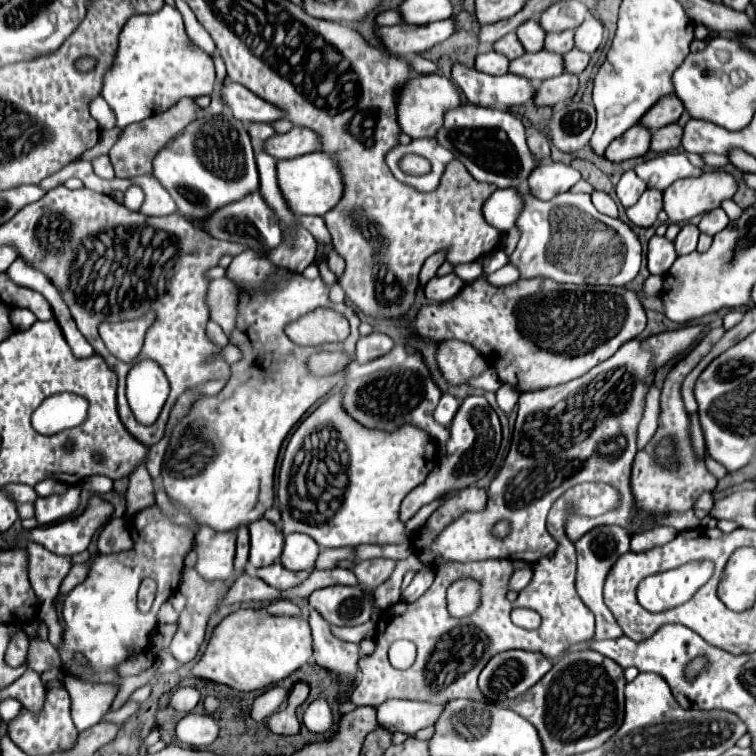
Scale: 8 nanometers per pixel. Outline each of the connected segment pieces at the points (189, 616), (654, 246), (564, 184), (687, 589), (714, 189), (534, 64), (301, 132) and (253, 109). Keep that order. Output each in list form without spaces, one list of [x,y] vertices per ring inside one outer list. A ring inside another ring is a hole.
[[[186,567],[182,571],[182,579],[180,579],[180,591],[184,595],[188,595],[188,605],[186,609],[180,613],[180,629],[174,635],[172,643],[170,643],[170,653],[180,661],[180,663],[188,663],[198,655],[200,643],[204,639],[204,629],[206,629],[206,621],[210,619],[212,611],[216,609],[216,603],[222,599],[222,595],[226,593],[226,589],[230,587],[230,583],[204,583],[204,579],[190,567]]]
[[[654,235],[648,243],[648,269],[652,275],[664,275],[672,263],[676,261],[676,251],[674,243],[668,241],[666,237]]]
[[[546,161],[540,163],[528,177],[528,185],[534,197],[538,199],[552,199],[558,193],[568,191],[572,185],[576,185],[582,179],[582,175],[566,163],[558,161]]]
[[[698,561],[642,579],[638,585],[638,603],[654,613],[686,603],[702,583],[712,575],[712,563]]]
[[[704,171],[700,177],[688,177],[674,181],[664,191],[664,211],[672,223],[690,221],[692,217],[704,215],[724,199],[736,193],[736,181],[730,173]]]
[[[552,51],[524,53],[522,57],[510,61],[510,73],[532,79],[534,83],[542,83],[564,73],[564,55],[556,55]]]
[[[294,127],[286,135],[274,135],[264,145],[264,151],[276,159],[294,159],[320,149],[320,135],[306,127]]]
[[[228,79],[224,81],[220,93],[222,93],[226,107],[242,123],[270,123],[272,125],[274,121],[280,121],[286,117],[286,113],[280,107],[260,99],[246,87],[232,83]]]

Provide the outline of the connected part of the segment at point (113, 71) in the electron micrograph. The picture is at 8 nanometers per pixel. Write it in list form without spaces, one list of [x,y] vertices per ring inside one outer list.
[[[164,5],[156,13],[128,19],[120,33],[114,63],[104,73],[100,95],[114,111],[116,127],[126,127],[170,109],[182,97],[210,95],[214,79],[212,57],[188,39],[180,11],[172,5]]]

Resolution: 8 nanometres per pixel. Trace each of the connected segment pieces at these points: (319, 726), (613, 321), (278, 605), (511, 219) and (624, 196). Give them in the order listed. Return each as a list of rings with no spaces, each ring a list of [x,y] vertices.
[[[318,695],[306,709],[304,713],[304,725],[308,727],[308,731],[312,733],[326,733],[334,729],[334,717],[332,717],[332,709],[326,701],[324,695]]]
[[[476,279],[472,283],[468,283],[454,299],[442,303],[442,305],[426,305],[420,309],[420,313],[416,315],[416,321],[412,323],[412,327],[422,335],[422,337],[430,337],[432,341],[446,341],[446,339],[458,339],[458,341],[466,341],[468,345],[476,347],[476,351],[480,351],[480,355],[486,359],[486,363],[496,371],[498,379],[510,387],[514,387],[518,393],[524,393],[524,391],[538,391],[538,389],[546,389],[546,387],[554,387],[554,385],[560,385],[560,383],[566,383],[574,377],[580,377],[584,373],[588,373],[588,369],[592,369],[594,365],[606,361],[608,357],[614,355],[614,351],[634,339],[636,335],[640,335],[644,331],[642,327],[642,319],[646,323],[646,315],[642,315],[644,309],[640,305],[640,295],[634,293],[634,291],[628,291],[628,289],[622,289],[622,287],[590,287],[590,285],[560,285],[552,279],[518,279],[516,283],[508,285],[508,287],[494,287],[490,285],[486,279]]]
[[[276,599],[266,607],[266,611],[270,615],[300,615],[298,605],[294,605],[290,599]]]
[[[496,189],[482,205],[482,213],[488,225],[506,233],[514,227],[516,217],[520,213],[522,199],[516,189]]]
[[[626,171],[620,177],[618,185],[616,185],[616,195],[618,195],[618,199],[620,199],[620,203],[624,207],[630,207],[630,205],[634,205],[640,199],[640,195],[642,195],[644,189],[646,189],[646,185],[640,183],[640,179],[636,177],[636,173],[634,171]]]

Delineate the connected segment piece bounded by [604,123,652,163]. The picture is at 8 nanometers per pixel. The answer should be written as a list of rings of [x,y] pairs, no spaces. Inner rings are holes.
[[[636,123],[624,135],[614,139],[608,145],[604,155],[614,163],[634,159],[634,157],[642,157],[650,149],[650,139],[652,139],[652,131],[644,129],[644,125]]]

